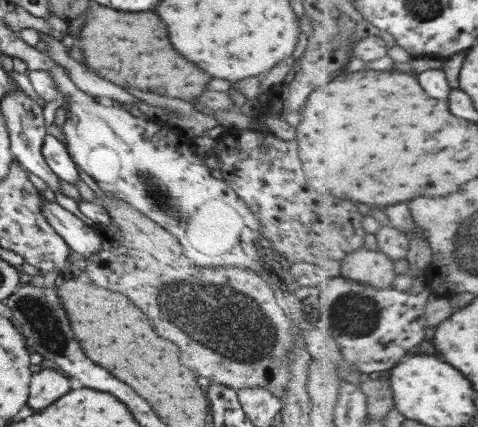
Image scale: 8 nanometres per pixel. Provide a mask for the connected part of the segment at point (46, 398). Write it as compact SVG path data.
M41 369L39 373L31 375L31 407L47 407L57 401L61 395L71 391L71 381L57 373L55 369Z

